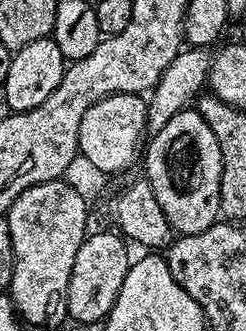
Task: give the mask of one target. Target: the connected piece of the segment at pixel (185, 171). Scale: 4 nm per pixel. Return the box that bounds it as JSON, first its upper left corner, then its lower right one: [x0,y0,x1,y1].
[144,109,222,235]

